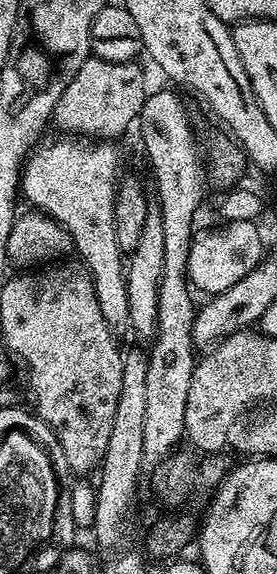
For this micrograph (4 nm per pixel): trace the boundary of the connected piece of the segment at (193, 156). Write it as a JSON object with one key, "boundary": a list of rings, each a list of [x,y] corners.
{"boundary":[[[173,88],[170,89],[151,92],[142,104],[140,114],[142,145],[154,172],[154,185],[158,188],[156,204],[164,223],[164,271],[158,288],[158,326],[149,342],[151,345],[146,359],[148,376],[142,455],[142,468],[146,471],[157,470],[162,460],[179,448],[178,440],[181,442],[185,438],[184,407],[188,403],[188,387],[192,387],[196,364],[196,346],[192,339],[196,301],[190,298],[192,286],[186,276],[186,268],[190,242],[196,232],[194,212],[202,205],[204,153],[198,150],[194,129],[181,99],[173,93]]]}

